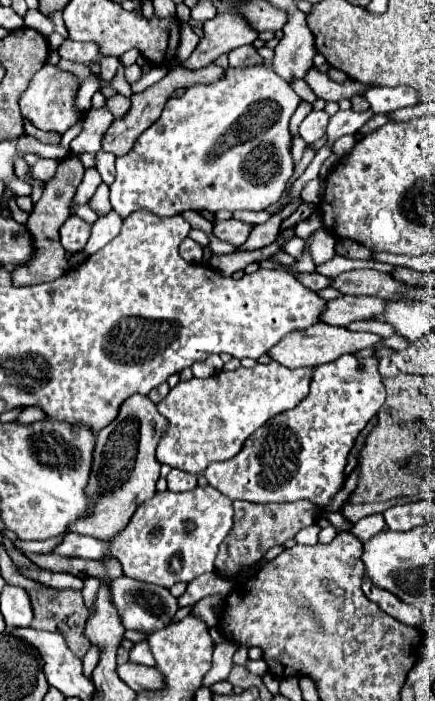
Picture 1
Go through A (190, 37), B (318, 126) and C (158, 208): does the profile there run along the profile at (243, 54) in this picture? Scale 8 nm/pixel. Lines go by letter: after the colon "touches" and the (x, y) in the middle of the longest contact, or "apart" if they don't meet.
A: apart
B: apart
C: touches (246, 67)

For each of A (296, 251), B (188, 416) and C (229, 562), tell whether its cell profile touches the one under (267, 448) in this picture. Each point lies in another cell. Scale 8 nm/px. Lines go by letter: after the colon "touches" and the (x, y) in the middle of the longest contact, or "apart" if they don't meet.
A: apart
B: touches (264, 423)
C: touches (277, 502)

